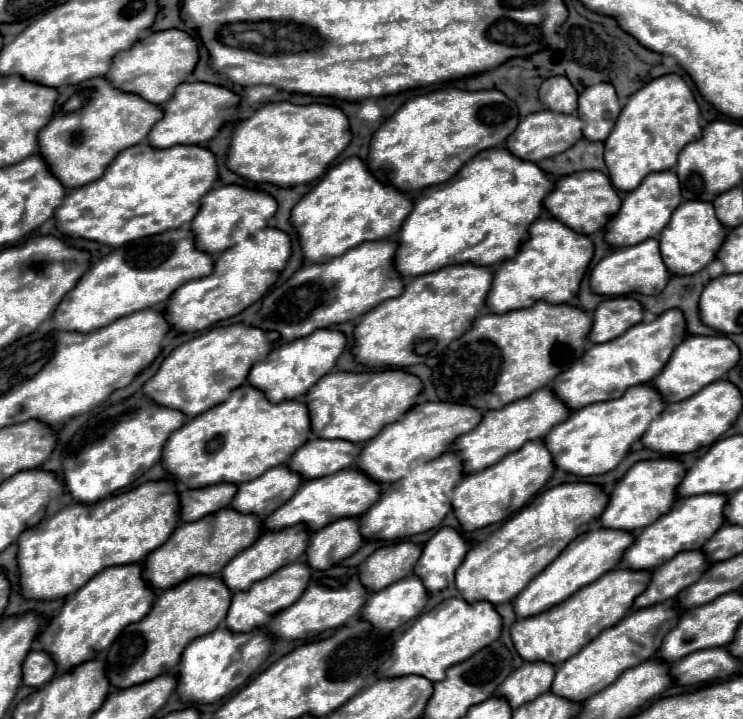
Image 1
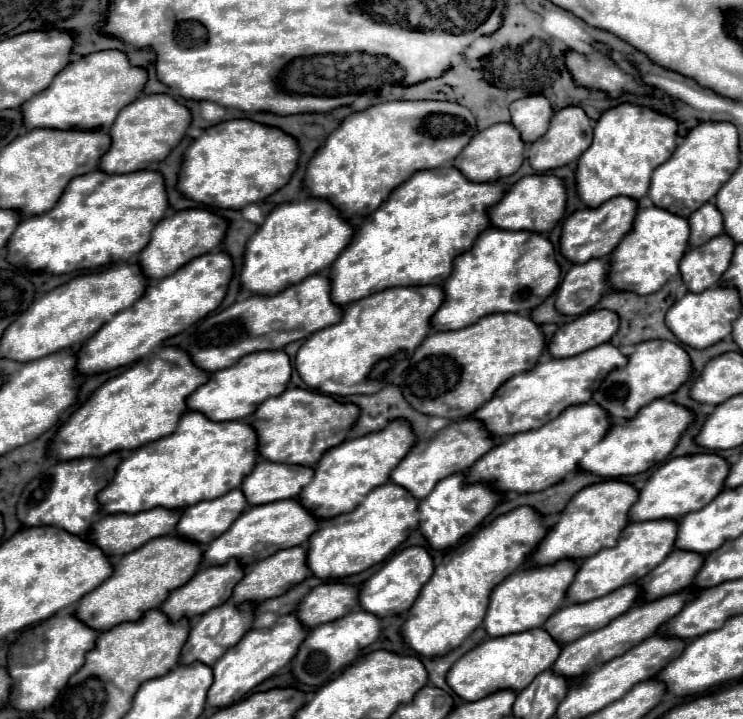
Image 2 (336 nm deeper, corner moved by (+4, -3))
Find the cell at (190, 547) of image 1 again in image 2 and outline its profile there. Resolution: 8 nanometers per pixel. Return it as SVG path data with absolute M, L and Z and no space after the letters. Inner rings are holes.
M166 535L148 541L140 549L114 561L114 573L100 587L80 599L76 617L96 631L106 631L124 621L136 621L142 613L160 607L174 589L186 585L198 571L200 563L200 545L190 545L190 541L182 541L182 537Z

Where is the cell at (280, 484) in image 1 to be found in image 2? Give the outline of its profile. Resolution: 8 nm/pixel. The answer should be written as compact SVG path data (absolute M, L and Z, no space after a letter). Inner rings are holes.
M232 489L214 501L200 501L198 505L182 511L178 535L206 545L230 529L246 507L246 497L242 497L240 489Z

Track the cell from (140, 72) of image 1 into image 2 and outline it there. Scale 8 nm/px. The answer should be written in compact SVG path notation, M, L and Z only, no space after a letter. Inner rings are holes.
M98 51L90 57L72 57L70 65L60 71L48 89L34 95L22 105L24 123L28 129L52 127L52 129L104 129L108 131L114 117L138 99L146 87L148 71L130 63L124 51Z

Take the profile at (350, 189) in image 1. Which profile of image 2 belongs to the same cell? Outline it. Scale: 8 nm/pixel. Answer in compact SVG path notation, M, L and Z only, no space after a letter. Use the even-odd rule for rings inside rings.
M306 197L294 203L282 203L270 211L264 225L246 243L244 267L240 273L242 287L272 295L286 289L292 283L300 283L308 275L330 269L330 261L342 253L342 245L350 241L354 227L342 217L340 209L320 197Z

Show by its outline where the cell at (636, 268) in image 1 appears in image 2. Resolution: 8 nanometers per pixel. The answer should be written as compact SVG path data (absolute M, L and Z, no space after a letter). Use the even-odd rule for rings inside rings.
M590 259L588 263L574 265L560 283L556 309L564 315L582 315L590 311L606 293L606 259Z

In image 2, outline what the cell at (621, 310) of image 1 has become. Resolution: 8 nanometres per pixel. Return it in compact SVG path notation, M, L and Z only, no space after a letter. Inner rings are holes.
M594 309L572 323L562 325L548 343L554 357L572 357L592 347L598 347L618 331L620 317L608 309Z

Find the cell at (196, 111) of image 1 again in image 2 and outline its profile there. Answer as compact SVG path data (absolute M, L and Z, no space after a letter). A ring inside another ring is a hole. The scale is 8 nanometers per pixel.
M140 95L134 103L120 111L112 129L108 131L112 137L112 145L100 159L100 169L106 173L132 173L150 169L154 163L164 161L170 151L186 137L190 121L192 111L170 95Z

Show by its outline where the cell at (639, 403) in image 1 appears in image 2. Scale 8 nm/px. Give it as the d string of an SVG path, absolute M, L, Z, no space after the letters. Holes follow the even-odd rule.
M594 403L570 407L540 429L516 433L514 437L508 437L506 441L498 443L468 469L468 481L490 481L500 493L532 493L548 489L560 483L568 473L578 467L582 453L598 445L598 441L606 437L606 429L610 429L610 425L610 417L606 417L606 413L602 413L602 409L598 409L598 405Z

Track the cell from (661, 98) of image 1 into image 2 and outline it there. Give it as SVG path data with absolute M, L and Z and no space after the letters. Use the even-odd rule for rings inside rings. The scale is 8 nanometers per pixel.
M622 103L602 113L594 127L594 141L578 159L576 189L588 207L598 207L612 197L628 195L642 199L648 193L650 177L676 149L678 123L644 105Z

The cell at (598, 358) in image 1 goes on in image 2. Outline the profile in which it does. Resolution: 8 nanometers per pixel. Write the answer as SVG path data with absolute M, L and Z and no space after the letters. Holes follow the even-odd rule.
M602 343L594 349L588 349L586 353L580 353L578 357L538 363L534 369L508 379L496 391L496 395L474 413L474 417L478 417L496 439L522 433L526 429L538 429L546 425L546 421L558 417L562 409L588 403L590 393L594 393L594 389L602 385L602 377L606 377L610 369L618 369L618 365L626 365L626 355L612 343Z

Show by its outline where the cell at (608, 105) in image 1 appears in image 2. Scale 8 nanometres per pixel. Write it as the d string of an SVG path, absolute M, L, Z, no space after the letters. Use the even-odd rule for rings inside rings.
M566 107L554 113L550 127L546 131L546 135L542 135L538 141L534 141L528 149L528 161L536 171L550 171L562 165L568 165L572 161L576 161L588 147L594 135L594 123L592 119L584 113L582 107Z

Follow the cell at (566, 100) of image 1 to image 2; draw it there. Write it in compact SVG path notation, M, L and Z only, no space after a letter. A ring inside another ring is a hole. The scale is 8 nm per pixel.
M524 97L510 105L512 125L520 131L522 141L534 143L542 133L546 133L550 119L554 115L554 109L546 97Z

